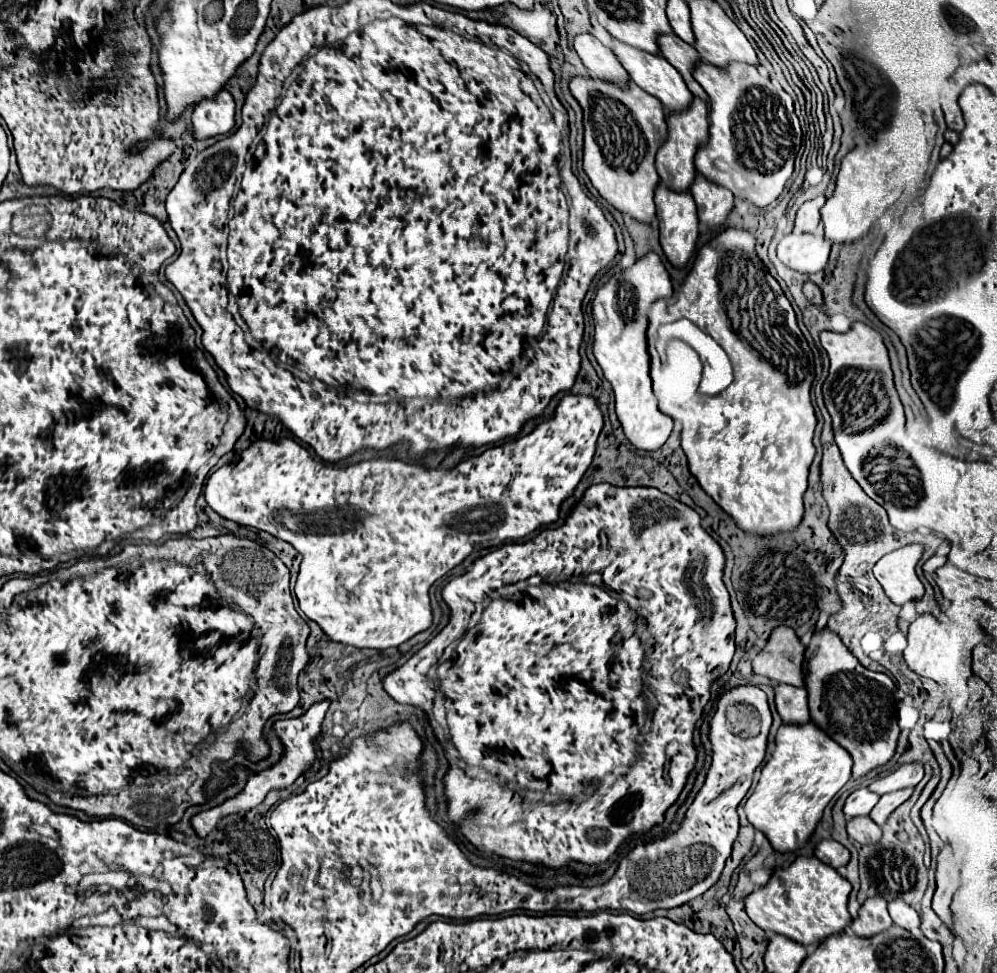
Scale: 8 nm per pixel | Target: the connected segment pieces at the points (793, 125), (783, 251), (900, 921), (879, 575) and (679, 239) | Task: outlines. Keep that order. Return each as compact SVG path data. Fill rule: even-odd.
M698 63L694 79L698 79L710 97L712 123L706 147L696 153L696 171L708 181L730 189L740 199L756 207L768 207L780 197L792 177L794 157L802 141L792 97L746 63L732 63L724 71L708 63Z
M790 233L778 243L778 259L798 273L820 273L824 271L830 255L830 241L810 233Z
M894 899L892 903L888 903L888 913L890 913L894 925L904 927L906 931L912 931L912 929L920 927L918 913L908 903L904 903L902 899Z
M912 543L886 553L874 565L876 579L896 605L904 605L906 601L920 599L924 595L924 585L916 575L916 565L922 553L924 545Z
M662 185L656 189L654 201L656 201L656 217L660 221L660 243L664 255L674 267L686 267L696 251L696 241L698 241L696 203L690 193L674 193Z

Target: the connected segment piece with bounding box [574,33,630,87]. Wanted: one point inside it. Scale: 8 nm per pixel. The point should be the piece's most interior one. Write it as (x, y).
(600, 61)

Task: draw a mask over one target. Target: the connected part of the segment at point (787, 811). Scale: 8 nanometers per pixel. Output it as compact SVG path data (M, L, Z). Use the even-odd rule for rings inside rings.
M814 723L782 725L776 735L772 759L764 765L760 781L752 795L744 801L742 811L748 823L764 833L776 853L800 849L814 833L830 799L846 785L852 771L852 757L834 743Z

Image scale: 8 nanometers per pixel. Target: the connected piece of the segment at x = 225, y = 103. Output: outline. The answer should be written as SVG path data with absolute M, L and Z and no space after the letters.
M220 91L216 99L202 99L192 113L192 133L198 139L228 133L234 127L234 99L230 91Z

